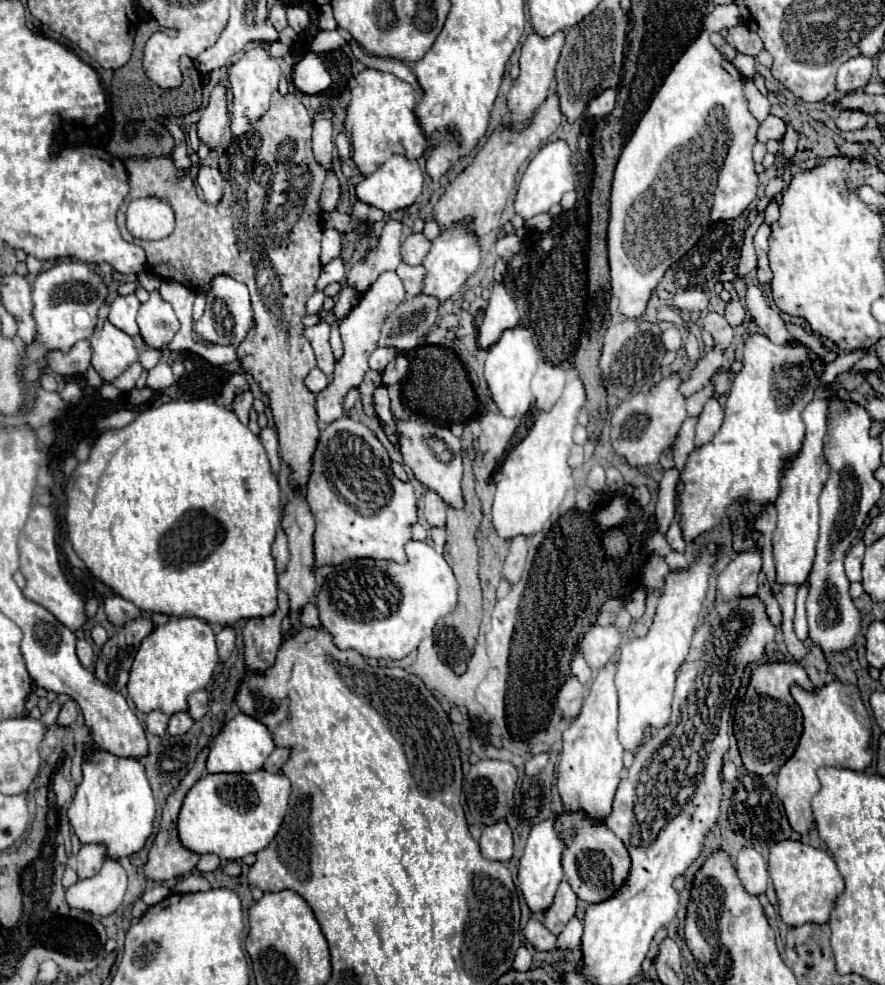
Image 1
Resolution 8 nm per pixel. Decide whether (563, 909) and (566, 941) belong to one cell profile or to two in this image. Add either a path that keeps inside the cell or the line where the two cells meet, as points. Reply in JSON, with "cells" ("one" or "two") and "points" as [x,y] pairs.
{"cells":"two","points":[[558,935],[561,934],[561,932],[563,932],[565,926],[569,923],[569,920],[578,913]]}

